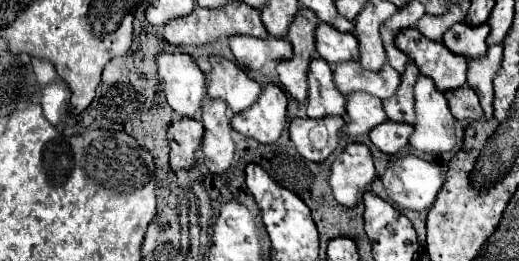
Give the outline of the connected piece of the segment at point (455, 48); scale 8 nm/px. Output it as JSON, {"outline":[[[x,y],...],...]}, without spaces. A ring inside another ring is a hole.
{"outline":[[[458,23],[454,25],[450,31],[446,31],[442,43],[458,55],[464,55],[468,59],[480,59],[486,55],[488,45],[486,45],[486,37],[490,33],[488,25],[478,25],[478,27],[470,27],[466,23]]]}

